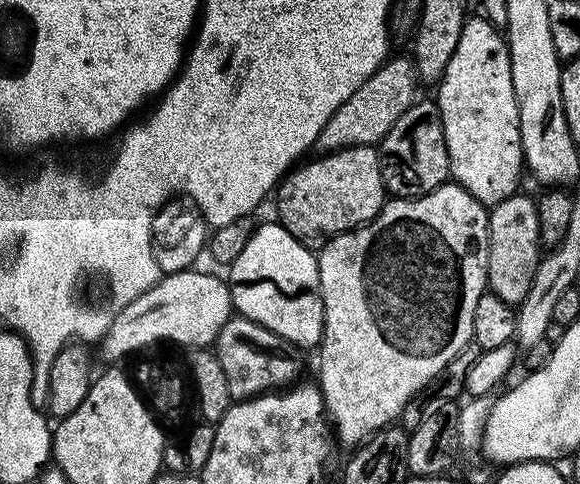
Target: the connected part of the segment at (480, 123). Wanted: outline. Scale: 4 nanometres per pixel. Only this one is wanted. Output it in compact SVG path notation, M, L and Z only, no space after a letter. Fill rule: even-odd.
M477 17L466 18L463 33L459 33L459 45L455 45L455 54L436 88L435 102L443 121L452 182L467 189L471 197L491 209L499 201L507 201L507 197L518 194L517 182L521 179L521 171L523 175L525 154L521 148L519 105L515 101L515 85L511 83L511 57L506 36L502 28L489 19L473 18Z

